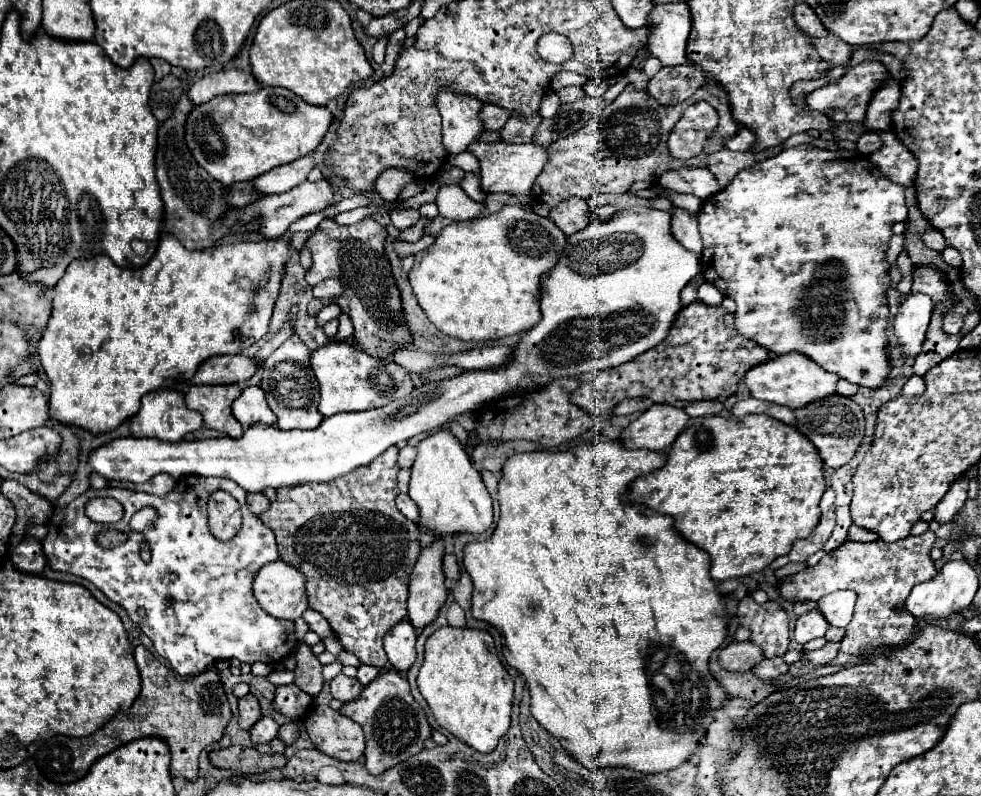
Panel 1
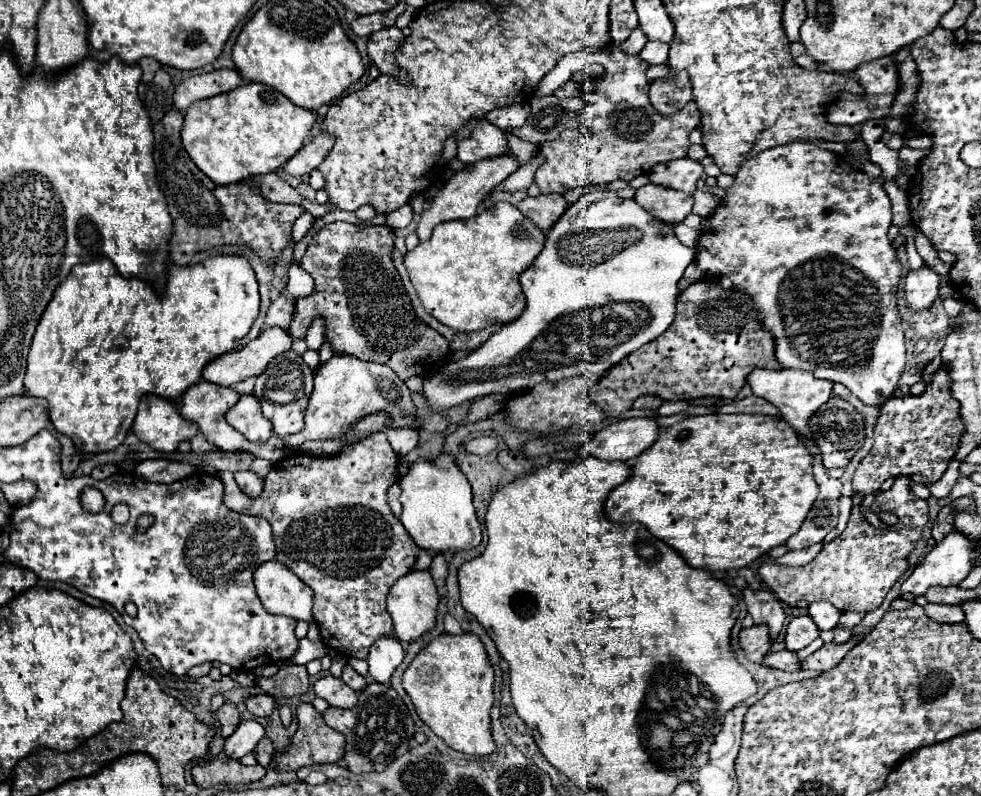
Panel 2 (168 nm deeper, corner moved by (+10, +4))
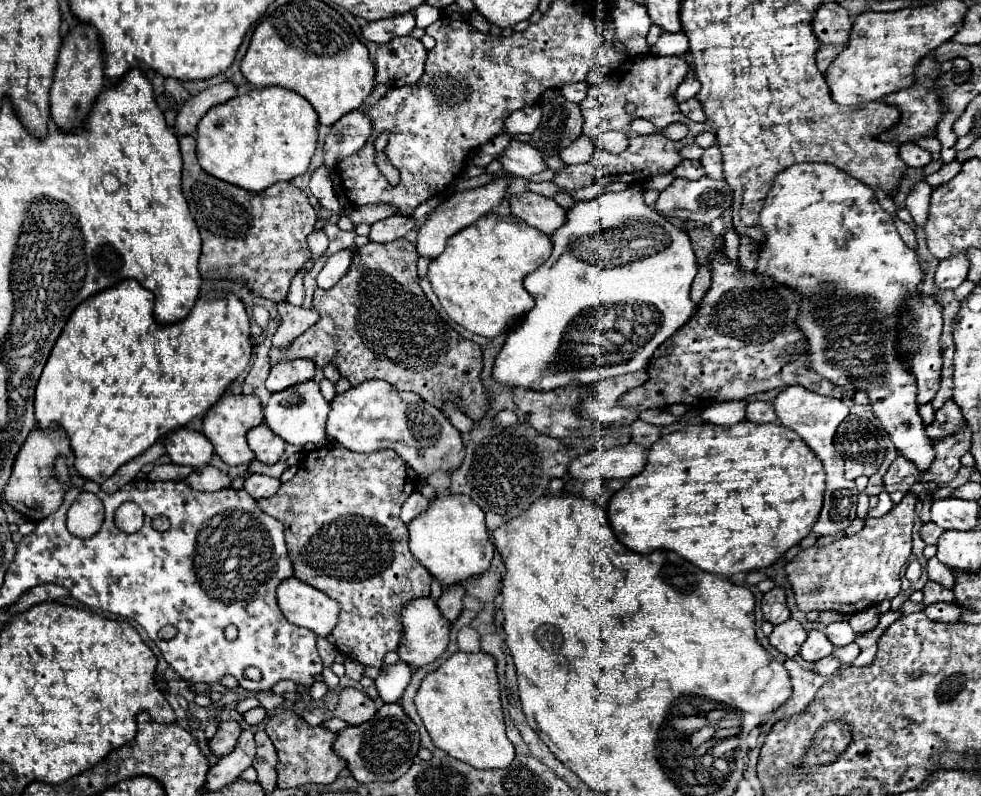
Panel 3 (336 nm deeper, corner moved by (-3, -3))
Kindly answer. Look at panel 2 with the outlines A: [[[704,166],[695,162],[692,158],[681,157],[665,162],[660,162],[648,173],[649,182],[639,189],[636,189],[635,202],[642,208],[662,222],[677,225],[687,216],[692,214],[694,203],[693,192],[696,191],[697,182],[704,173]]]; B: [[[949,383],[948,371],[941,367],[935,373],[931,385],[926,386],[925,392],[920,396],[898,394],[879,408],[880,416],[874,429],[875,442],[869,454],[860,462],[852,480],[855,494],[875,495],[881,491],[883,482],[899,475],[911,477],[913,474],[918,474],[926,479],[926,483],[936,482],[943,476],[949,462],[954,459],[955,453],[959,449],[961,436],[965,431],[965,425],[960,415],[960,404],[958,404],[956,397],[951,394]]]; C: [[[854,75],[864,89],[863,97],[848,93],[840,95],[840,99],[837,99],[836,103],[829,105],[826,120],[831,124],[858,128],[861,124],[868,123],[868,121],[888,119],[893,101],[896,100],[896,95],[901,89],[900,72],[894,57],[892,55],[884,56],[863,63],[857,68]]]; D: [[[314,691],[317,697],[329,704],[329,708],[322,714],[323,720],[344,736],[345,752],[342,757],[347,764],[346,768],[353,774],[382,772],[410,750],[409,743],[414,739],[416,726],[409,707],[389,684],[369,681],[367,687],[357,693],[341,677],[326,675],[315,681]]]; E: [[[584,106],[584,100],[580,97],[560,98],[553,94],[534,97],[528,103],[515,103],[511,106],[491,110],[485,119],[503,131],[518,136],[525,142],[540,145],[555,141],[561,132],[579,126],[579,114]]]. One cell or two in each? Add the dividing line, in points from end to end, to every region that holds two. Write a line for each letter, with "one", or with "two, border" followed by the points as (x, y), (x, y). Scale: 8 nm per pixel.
A: two, border (649, 181), (667, 184), (692, 194)
B: one
C: one
D: two, border (358, 693), (356, 703), (350, 708), (329, 707)
E: two, border (528, 103), (529, 112), (524, 122), (519, 126), (511, 127), (508, 131)

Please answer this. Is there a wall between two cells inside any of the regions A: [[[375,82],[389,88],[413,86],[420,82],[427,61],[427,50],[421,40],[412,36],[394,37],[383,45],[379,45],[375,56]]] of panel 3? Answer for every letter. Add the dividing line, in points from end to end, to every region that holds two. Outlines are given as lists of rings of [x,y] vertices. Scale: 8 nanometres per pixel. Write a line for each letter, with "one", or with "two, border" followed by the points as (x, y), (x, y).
A: one

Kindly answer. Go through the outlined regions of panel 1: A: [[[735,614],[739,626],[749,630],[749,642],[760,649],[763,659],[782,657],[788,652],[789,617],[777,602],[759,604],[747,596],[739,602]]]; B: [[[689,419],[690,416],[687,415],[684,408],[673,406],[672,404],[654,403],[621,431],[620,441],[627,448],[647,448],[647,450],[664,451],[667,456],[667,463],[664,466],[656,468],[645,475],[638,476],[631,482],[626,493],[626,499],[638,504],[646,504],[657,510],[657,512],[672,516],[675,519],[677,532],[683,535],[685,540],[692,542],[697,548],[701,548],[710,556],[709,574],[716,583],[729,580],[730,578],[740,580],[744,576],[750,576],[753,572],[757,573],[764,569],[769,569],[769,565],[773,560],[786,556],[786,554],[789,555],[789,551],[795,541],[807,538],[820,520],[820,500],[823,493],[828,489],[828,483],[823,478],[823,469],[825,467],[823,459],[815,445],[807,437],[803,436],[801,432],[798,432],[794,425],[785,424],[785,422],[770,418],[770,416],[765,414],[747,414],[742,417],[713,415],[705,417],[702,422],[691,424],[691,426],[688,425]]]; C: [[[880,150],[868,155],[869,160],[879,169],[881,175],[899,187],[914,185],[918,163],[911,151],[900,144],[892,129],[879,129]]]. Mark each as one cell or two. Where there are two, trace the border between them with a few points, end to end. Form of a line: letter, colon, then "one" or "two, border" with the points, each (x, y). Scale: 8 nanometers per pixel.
A: one
B: two, border (688, 426), (678, 435), (665, 452)
C: one

